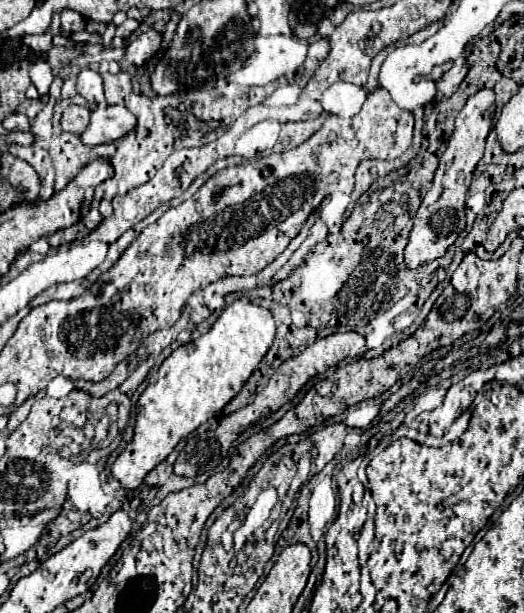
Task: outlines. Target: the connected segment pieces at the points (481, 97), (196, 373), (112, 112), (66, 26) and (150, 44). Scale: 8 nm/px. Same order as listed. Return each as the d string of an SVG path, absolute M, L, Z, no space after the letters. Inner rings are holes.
M482 88L468 98L466 106L456 116L456 128L448 140L446 152L440 156L440 164L434 174L432 188L426 192L416 216L412 218L412 230L408 234L408 244L404 248L404 262L408 268L420 268L422 264L444 256L448 246L452 246L458 234L464 230L466 190L472 182L472 172L484 154L484 142L492 128L494 110L496 110L494 92L488 88Z
M236 300L218 316L204 336L176 348L162 362L158 380L148 384L138 398L134 436L110 468L122 488L136 490L144 476L174 450L180 438L216 416L240 392L272 346L274 332L276 326L270 310L254 306L248 300Z
M98 106L92 110L88 128L80 134L86 146L112 144L118 138L132 132L136 126L136 116L126 106Z
M62 10L60 16L62 16L62 32L64 32L64 36L70 36L70 32L86 28L86 20L74 10Z
M150 28L126 46L124 58L134 66L142 66L146 60L150 60L158 52L160 42L162 42L162 36L154 28Z

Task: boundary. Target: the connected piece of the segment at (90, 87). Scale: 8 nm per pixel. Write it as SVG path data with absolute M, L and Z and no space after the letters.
M84 68L78 74L78 82L76 82L78 94L84 96L90 104L102 104L104 102L104 88L102 88L102 78L96 70L92 68Z

